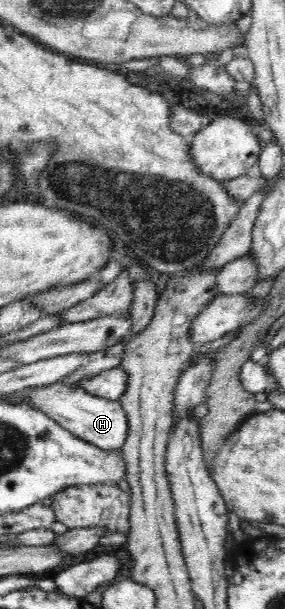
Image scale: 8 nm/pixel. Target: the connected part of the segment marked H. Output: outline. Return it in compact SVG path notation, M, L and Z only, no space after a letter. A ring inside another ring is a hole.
M54 382L38 388L28 388L20 395L24 402L39 407L45 414L55 419L62 427L71 431L77 438L90 443L106 453L122 452L128 440L128 414L120 400L112 401L88 393L84 389L72 390Z

